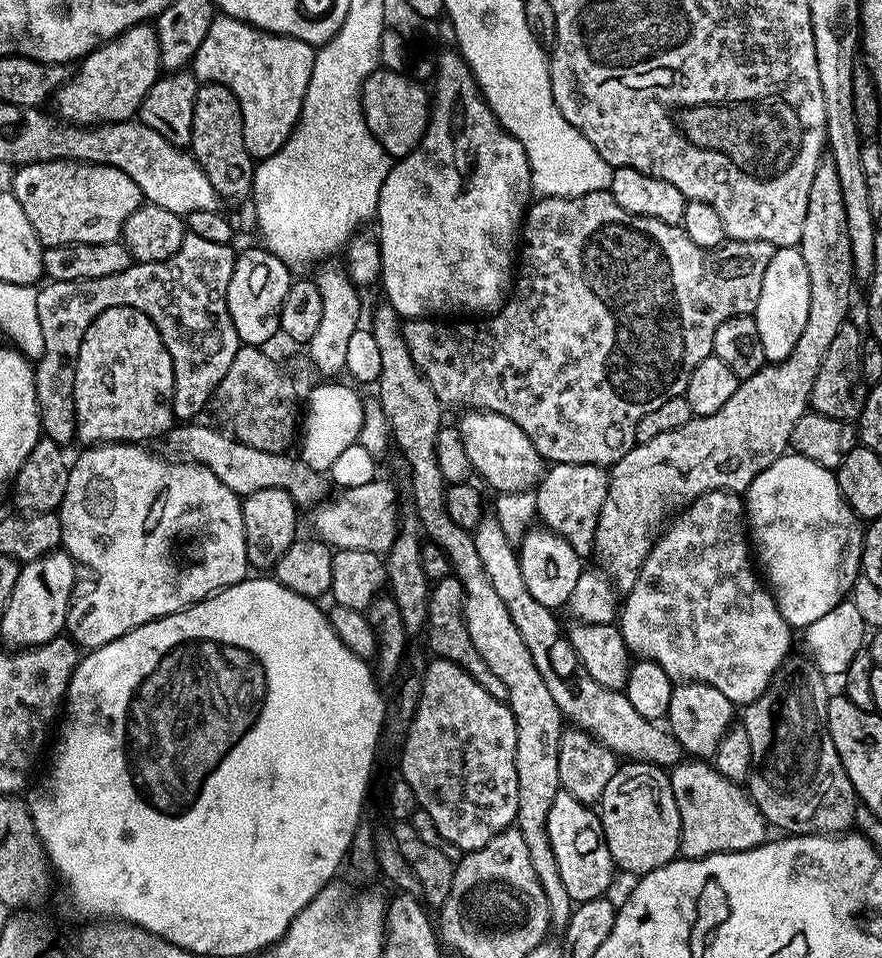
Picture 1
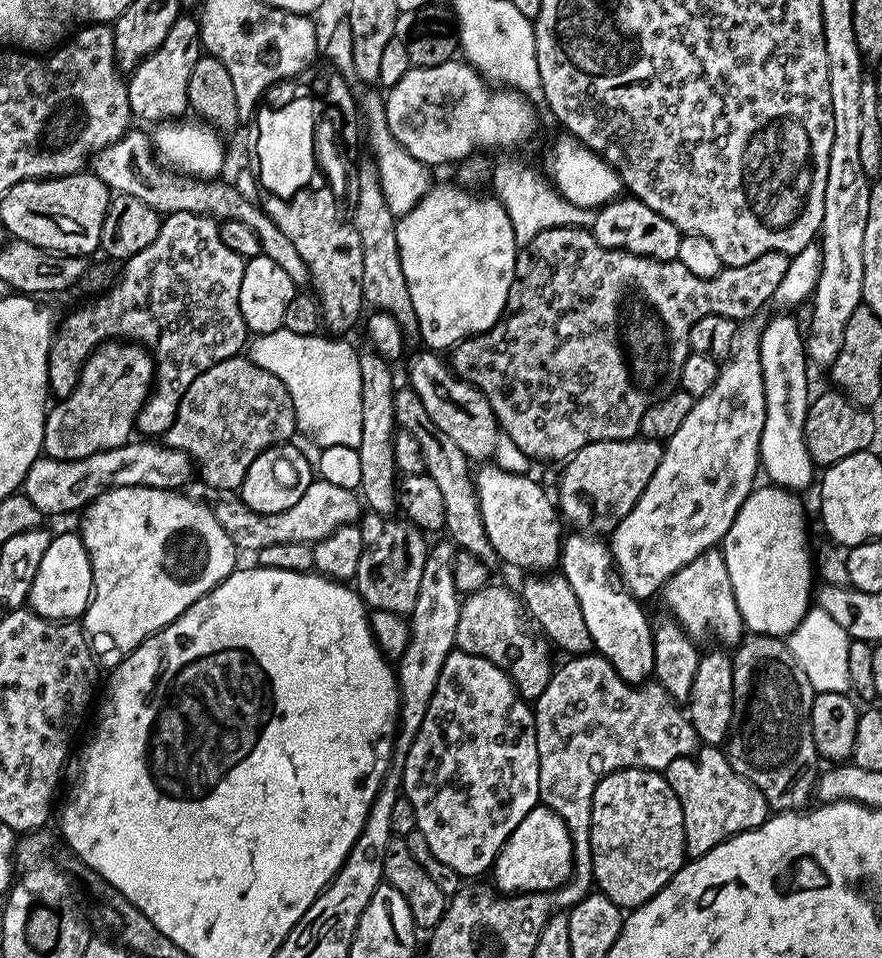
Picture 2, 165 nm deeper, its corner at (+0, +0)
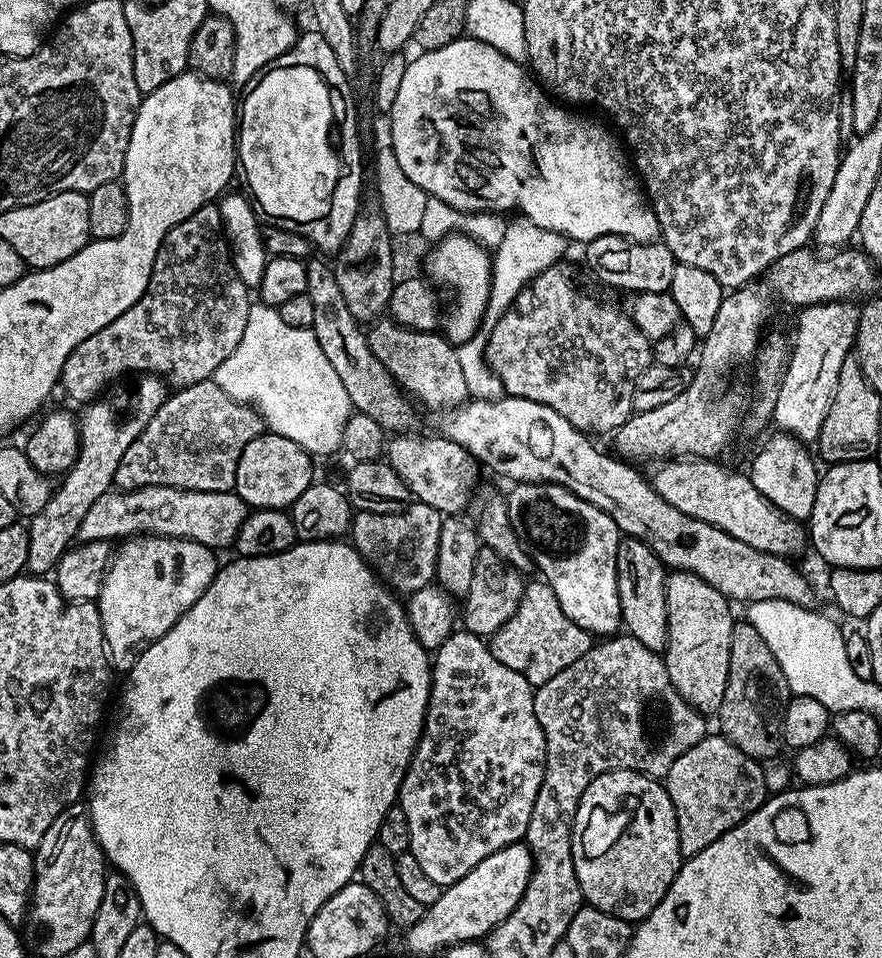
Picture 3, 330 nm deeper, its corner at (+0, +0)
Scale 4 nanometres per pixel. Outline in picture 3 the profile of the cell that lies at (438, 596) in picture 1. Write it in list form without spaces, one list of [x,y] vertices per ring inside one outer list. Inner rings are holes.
[[[536,578],[533,584],[532,581],[525,583],[518,610],[514,610],[512,617],[490,638],[494,658],[498,658],[502,666],[518,670],[533,686],[550,682],[554,674],[562,674],[566,666],[574,666],[582,654],[592,649],[593,643],[592,633],[566,618],[554,590],[542,578]]]

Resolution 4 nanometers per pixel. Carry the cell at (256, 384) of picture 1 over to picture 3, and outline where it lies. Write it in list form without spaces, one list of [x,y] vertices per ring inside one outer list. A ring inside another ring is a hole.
[[[215,379],[202,380],[171,393],[142,434],[130,444],[115,471],[113,485],[119,491],[130,491],[148,485],[178,487],[202,493],[229,492],[235,489],[238,458],[254,438],[263,435],[266,425],[256,409],[229,398]]]

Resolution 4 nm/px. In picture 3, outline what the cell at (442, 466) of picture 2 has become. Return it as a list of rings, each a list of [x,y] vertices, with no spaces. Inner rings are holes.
[[[320,258],[309,259],[306,263],[307,294],[314,306],[311,330],[314,338],[318,338],[318,346],[322,346],[322,354],[326,354],[330,366],[334,366],[342,386],[346,386],[346,394],[350,394],[353,409],[366,414],[366,418],[374,418],[380,429],[388,434],[404,434],[415,429],[412,428],[416,424],[413,401],[393,380],[386,366],[374,358],[374,350],[370,350],[365,329],[346,307],[346,297],[338,287],[338,278],[334,278],[332,273],[333,265],[323,264],[316,259]]]

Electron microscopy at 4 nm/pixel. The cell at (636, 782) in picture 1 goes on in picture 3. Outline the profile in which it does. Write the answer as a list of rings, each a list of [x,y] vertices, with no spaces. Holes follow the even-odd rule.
[[[615,768],[598,774],[590,786],[586,786],[574,814],[572,857],[574,874],[578,874],[578,886],[587,907],[614,914],[614,918],[629,922],[644,920],[654,910],[654,906],[662,902],[682,863],[678,822],[667,787],[659,779],[629,768]]]

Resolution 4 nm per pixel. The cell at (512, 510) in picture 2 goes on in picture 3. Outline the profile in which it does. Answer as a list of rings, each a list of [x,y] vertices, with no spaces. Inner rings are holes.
[[[396,434],[396,435],[393,435],[391,439],[389,439],[389,440],[392,440],[389,442],[389,444],[387,441],[386,462],[389,464],[389,466],[392,467],[394,471],[396,471],[400,475],[402,480],[406,482],[408,489],[412,491],[413,497],[415,497],[415,499],[419,501],[419,503],[425,504],[426,506],[434,506],[434,510],[438,510],[442,514],[463,513],[465,511],[463,508],[466,507],[467,504],[469,507],[470,501],[473,499],[474,493],[477,491],[476,479],[479,478],[480,472],[482,473],[481,465],[478,463],[476,457],[471,456],[471,454],[468,452],[468,449],[465,448],[464,445],[448,439],[448,437],[443,434],[437,434],[437,436],[412,436],[412,435],[416,435],[416,434]]]

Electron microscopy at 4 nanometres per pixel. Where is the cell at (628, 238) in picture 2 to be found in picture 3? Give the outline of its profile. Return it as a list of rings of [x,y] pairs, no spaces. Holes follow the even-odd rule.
[[[603,236],[587,241],[584,256],[592,272],[604,284],[621,288],[627,294],[642,292],[667,292],[674,282],[674,270],[678,261],[663,242],[643,244],[628,240],[625,236]]]

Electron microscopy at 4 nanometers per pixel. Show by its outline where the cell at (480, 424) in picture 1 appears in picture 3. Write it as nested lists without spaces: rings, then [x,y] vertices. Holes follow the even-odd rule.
[[[381,318],[371,325],[366,332],[370,350],[374,350],[374,358],[386,366],[386,370],[392,375],[393,380],[417,401],[421,400],[426,407],[432,408],[435,404],[441,404],[441,409],[451,410],[461,407],[469,399],[466,390],[466,377],[462,374],[462,366],[458,363],[456,348],[443,335],[436,332],[415,332],[409,328],[403,328],[391,318]]]

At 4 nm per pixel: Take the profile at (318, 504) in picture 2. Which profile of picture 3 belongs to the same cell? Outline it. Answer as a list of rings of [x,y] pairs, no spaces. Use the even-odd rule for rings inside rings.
[[[148,485],[130,491],[110,490],[87,510],[79,527],[77,541],[109,542],[135,535],[178,537],[204,544],[213,550],[235,545],[236,535],[249,514],[249,507],[235,491],[220,493],[189,492],[178,487]]]

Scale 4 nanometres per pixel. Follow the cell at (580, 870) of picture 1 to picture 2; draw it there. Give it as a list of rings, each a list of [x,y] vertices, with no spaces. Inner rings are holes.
[[[537,806],[518,822],[518,830],[496,855],[496,863],[490,869],[490,877],[500,894],[527,894],[550,892],[562,887],[572,876],[572,839],[566,822],[554,814],[554,810]]]

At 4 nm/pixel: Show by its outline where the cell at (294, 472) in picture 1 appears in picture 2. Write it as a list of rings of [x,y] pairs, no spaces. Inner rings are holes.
[[[140,438],[114,450],[102,450],[77,460],[36,460],[26,474],[22,494],[30,498],[45,517],[60,516],[63,512],[79,513],[107,488],[150,486],[180,490],[191,476],[194,476],[193,460],[182,450],[169,448],[164,442]]]

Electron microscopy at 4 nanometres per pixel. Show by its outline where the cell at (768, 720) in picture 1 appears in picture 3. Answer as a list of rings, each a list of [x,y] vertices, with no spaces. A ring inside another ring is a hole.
[[[736,622],[732,625],[730,634],[730,670],[726,678],[726,694],[722,694],[722,706],[718,713],[720,719],[719,731],[730,743],[738,746],[742,754],[761,762],[768,762],[771,756],[776,756],[780,748],[785,747],[784,743],[784,711],[788,708],[790,693],[786,674],[778,666],[778,658],[770,651],[770,646],[754,630],[754,626],[747,622]]]

